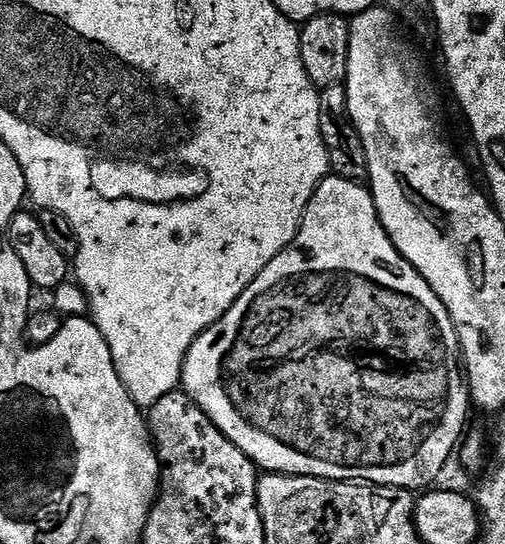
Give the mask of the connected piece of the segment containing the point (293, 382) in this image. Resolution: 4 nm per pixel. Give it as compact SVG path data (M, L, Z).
M330 174L313 190L311 201L301 218L301 227L289 246L265 266L263 273L259 273L251 285L247 285L235 305L227 309L225 316L219 322L212 323L191 345L181 370L181 387L262 472L360 481L379 487L428 488L432 484L429 482L448 465L449 458L452 455L454 458L466 434L465 418L471 412L467 379L459 358L457 331L443 301L439 301L431 285L427 285L425 278L397 252L397 246L390 241L377 215L372 190L364 182L340 179L335 174Z

